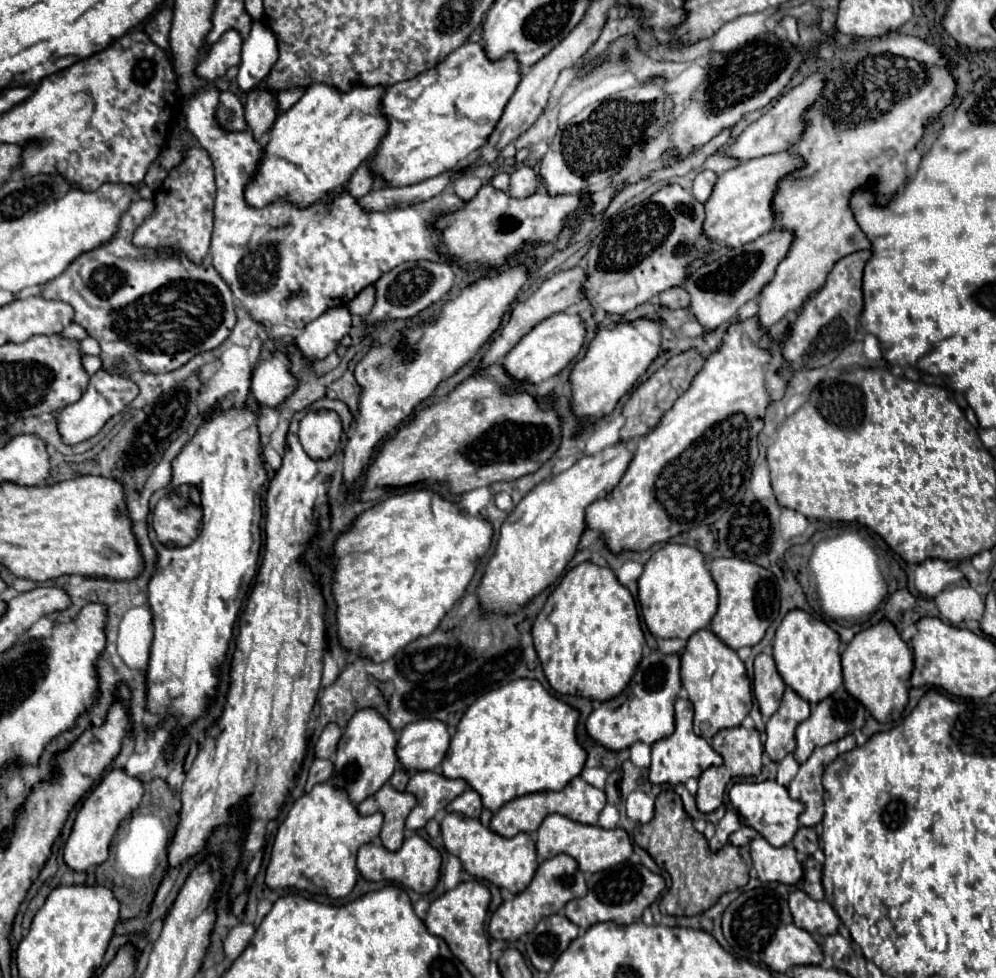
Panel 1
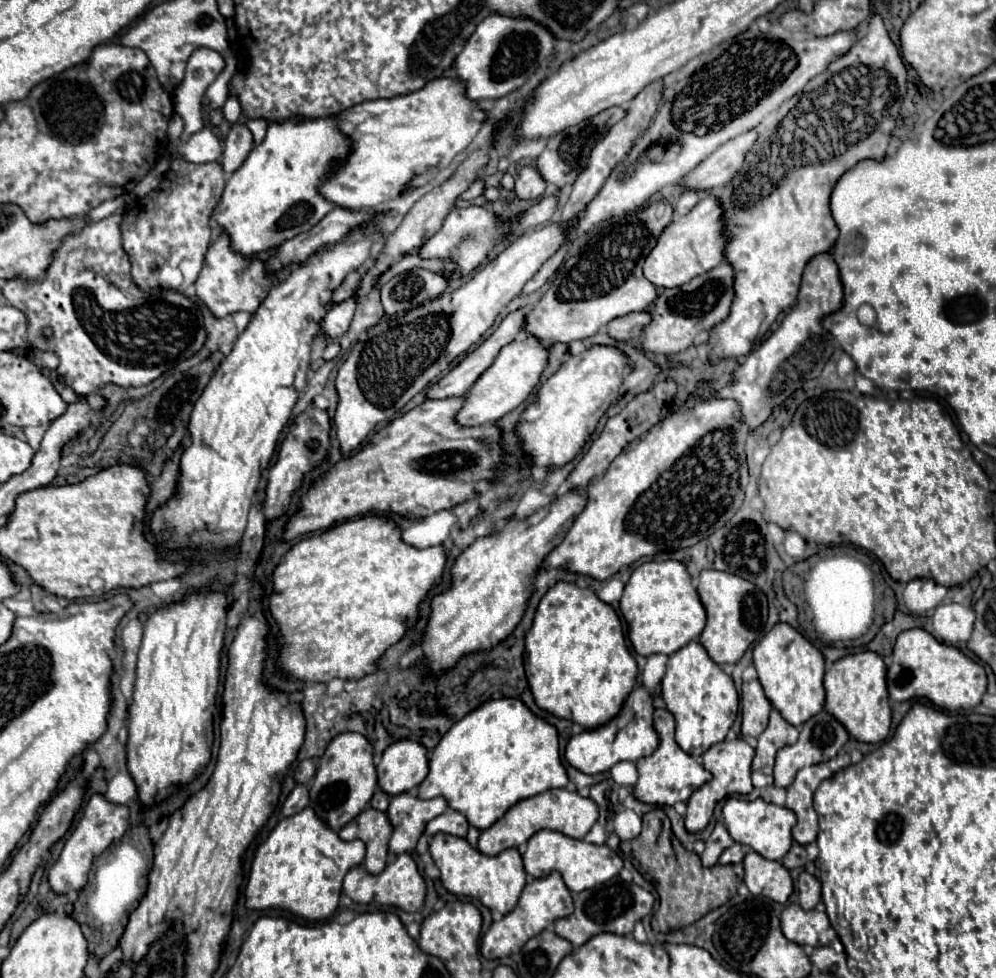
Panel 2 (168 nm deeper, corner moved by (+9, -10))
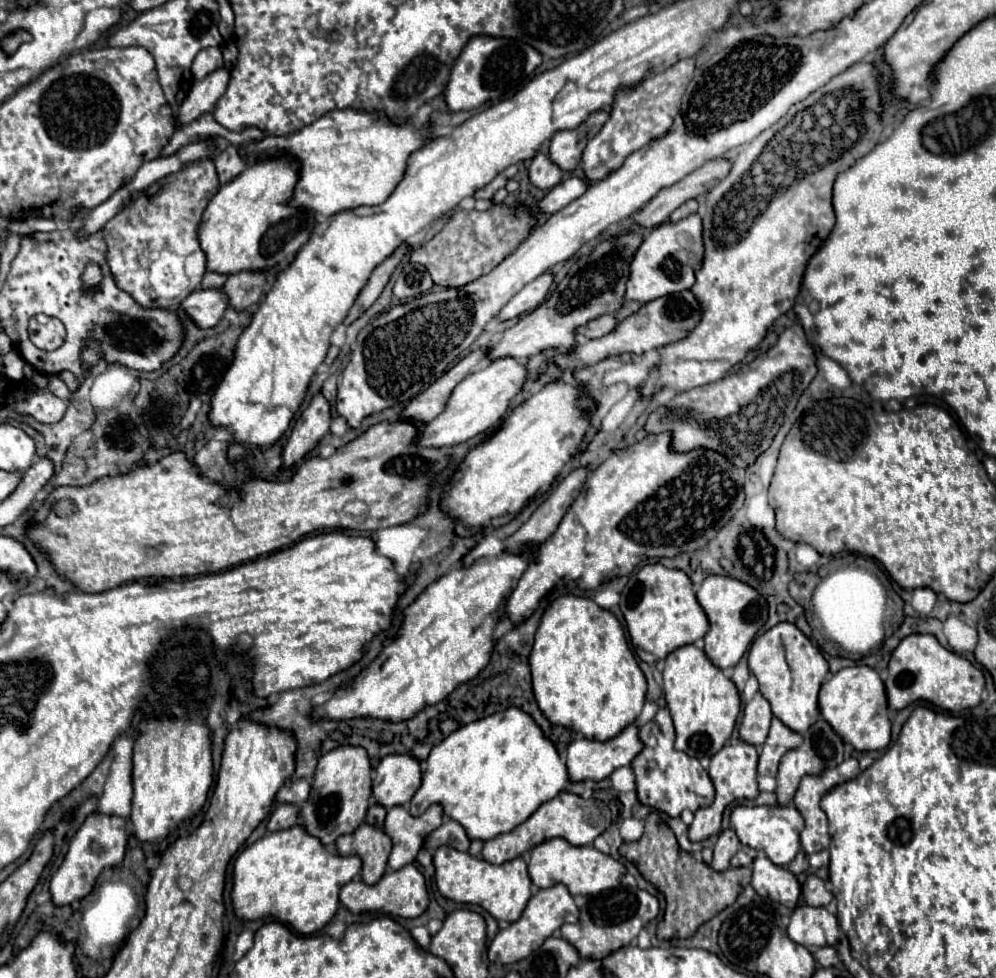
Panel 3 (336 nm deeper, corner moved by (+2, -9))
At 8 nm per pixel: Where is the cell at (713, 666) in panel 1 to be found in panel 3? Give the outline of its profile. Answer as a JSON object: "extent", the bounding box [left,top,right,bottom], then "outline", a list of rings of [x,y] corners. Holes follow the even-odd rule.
{"extent":[662,644,740,760],"outline":[[[688,644],[668,654],[662,690],[676,728],[676,750],[698,760],[714,756],[730,738],[740,712],[740,696],[734,682],[706,658],[704,650]]]}

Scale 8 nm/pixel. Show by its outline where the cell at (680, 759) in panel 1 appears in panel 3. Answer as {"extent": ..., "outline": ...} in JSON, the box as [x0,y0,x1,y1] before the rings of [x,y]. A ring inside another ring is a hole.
{"extent":[630,708,714,818],"outline":[[[660,708],[656,716],[640,728],[638,738],[644,744],[644,748],[632,760],[630,766],[636,776],[638,800],[644,806],[656,808],[672,818],[678,818],[682,810],[696,812],[698,808],[710,806],[714,802],[714,786],[708,772],[700,766],[696,758],[690,758],[688,754],[678,752],[674,748],[674,724],[668,708]]]}

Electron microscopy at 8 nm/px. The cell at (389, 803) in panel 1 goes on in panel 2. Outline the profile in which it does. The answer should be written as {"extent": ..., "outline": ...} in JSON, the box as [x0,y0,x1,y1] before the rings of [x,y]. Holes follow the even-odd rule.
{"extent":[339,807,393,873],"outline":[[[367,807],[361,811],[353,821],[349,821],[341,831],[339,837],[345,841],[361,839],[367,845],[365,855],[365,869],[369,873],[381,873],[387,865],[389,855],[389,839],[393,835],[393,825],[387,813]]]}

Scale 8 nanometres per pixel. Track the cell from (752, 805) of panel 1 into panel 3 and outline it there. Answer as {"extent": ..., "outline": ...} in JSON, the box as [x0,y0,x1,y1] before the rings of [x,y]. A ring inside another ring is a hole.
{"extent":[730,806,804,866],"outline":[[[736,806],[730,814],[730,824],[744,846],[754,850],[764,850],[766,856],[776,866],[786,866],[794,860],[800,850],[800,832],[804,828],[804,818],[794,806]]]}

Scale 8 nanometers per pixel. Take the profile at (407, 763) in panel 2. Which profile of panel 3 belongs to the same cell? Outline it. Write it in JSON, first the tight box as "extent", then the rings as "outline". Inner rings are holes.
{"extent":[372,756,420,808],"outline":[[[386,756],[376,768],[372,796],[384,808],[404,806],[420,788],[420,764],[412,756]]]}

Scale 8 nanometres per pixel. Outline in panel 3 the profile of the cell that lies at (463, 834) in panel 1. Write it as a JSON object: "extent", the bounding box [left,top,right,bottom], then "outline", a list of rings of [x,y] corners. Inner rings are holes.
{"extent":[434,846,532,922],"outline":[[[442,846],[434,852],[434,868],[436,886],[444,898],[460,904],[482,906],[494,920],[516,922],[532,894],[532,882],[522,858],[514,858],[506,864],[494,866],[482,858],[472,858],[468,852],[458,852],[450,846]]]}

